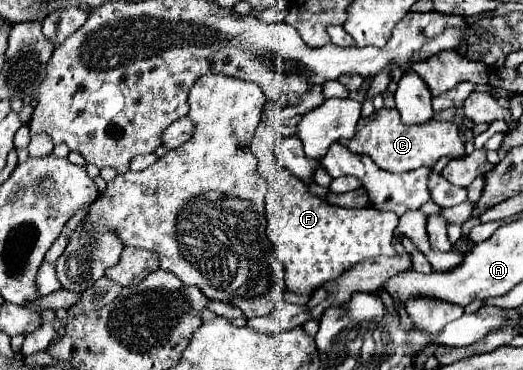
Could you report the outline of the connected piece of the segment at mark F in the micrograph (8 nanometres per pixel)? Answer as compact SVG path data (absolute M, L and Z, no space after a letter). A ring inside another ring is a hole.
M258 133L252 141L252 151L260 161L258 173L268 181L266 195L266 233L274 245L274 255L286 265L286 293L294 303L304 305L316 285L336 279L346 269L356 265L360 259L378 255L396 255L394 251L394 229L398 225L398 215L380 209L346 209L332 205L320 197L308 193L306 185L292 175L282 161L274 155L274 165L270 165L274 149L274 137L268 141L268 133Z

